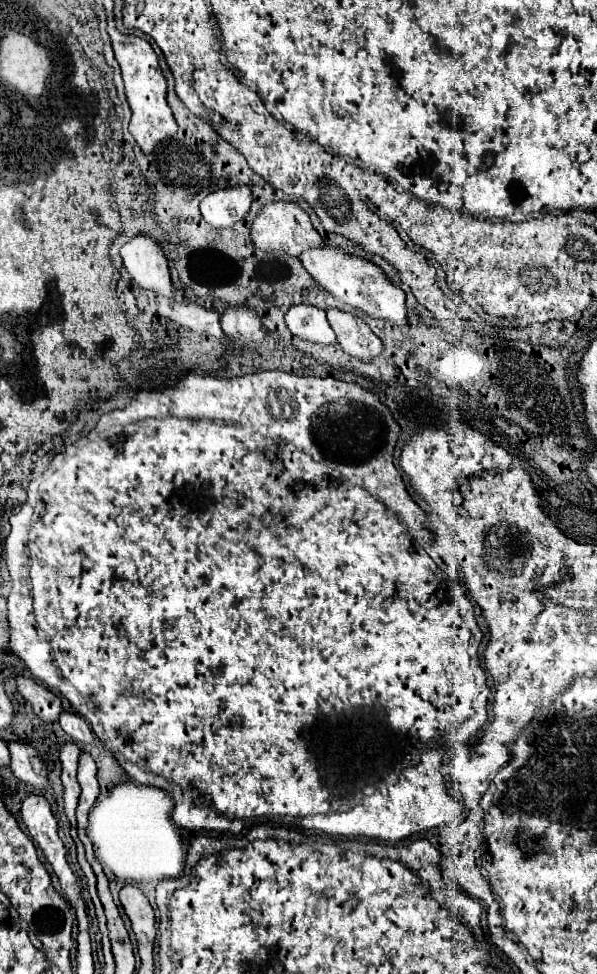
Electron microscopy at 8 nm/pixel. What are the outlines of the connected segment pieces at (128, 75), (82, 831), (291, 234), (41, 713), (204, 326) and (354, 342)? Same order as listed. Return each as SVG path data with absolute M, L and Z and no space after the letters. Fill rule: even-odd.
M106 14L106 32L110 36L114 56L122 68L126 98L128 98L128 104L132 110L130 134L136 138L142 152L148 154L148 152L152 152L152 148L156 148L160 144L160 140L174 136L178 130L176 120L172 116L172 110L166 102L166 78L162 76L162 70L158 66L158 56L152 50L152 46L148 44L148 40L116 32L114 18L110 18L110 14Z
M80 752L80 764L78 764L78 782L80 782L80 788L82 788L82 794L80 794L80 800L78 800L78 808L76 808L76 818L78 818L78 836L86 848L86 860L90 862L94 874L96 874L96 880L108 880L106 874L102 872L102 866L100 862L94 858L94 852L92 852L92 842L88 840L86 836L86 826L88 826L88 812L90 808L94 806L96 798L98 798L98 780L96 780L96 764L92 760L92 756L88 752Z
M268 202L260 208L260 212L256 214L254 222L252 222L252 240L258 248L262 248L264 244L270 246L270 254L272 256L282 256L282 254L290 254L290 256L300 256L300 252L316 248L322 244L322 236L314 230L310 216L294 202Z
M16 676L16 684L18 684L18 692L32 704L34 714L38 718L46 722L56 722L56 716L62 710L62 702L52 690L26 676Z
M158 296L158 312L160 312L160 316L166 316L196 332L206 332L216 338L220 338L224 334L222 326L220 326L220 316L214 310L206 310L198 304L180 304L180 302L168 300L164 296Z
M338 308L326 310L326 316L328 316L328 322L330 322L332 330L336 332L336 340L344 352L348 352L364 362L370 362L380 356L382 342L368 328L368 324L362 318L350 314L350 312L342 312Z

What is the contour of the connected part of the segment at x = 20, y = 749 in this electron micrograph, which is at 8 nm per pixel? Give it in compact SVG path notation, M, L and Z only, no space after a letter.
M8 742L10 748L10 768L14 772L14 776L30 786L34 786L36 790L42 790L48 784L48 770L44 760L40 758L40 754L24 742Z

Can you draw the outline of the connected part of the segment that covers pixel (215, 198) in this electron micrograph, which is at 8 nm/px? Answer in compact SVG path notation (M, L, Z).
M238 184L234 188L210 192L200 202L200 212L210 226L228 228L248 214L250 202L252 202L250 188L244 184Z

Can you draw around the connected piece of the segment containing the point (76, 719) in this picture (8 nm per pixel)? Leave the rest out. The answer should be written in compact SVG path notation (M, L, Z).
M62 710L60 716L58 716L58 722L60 722L62 730L66 734L70 734L76 744L80 744L80 746L92 744L92 730L82 716L78 716L74 712L68 712L68 710Z

